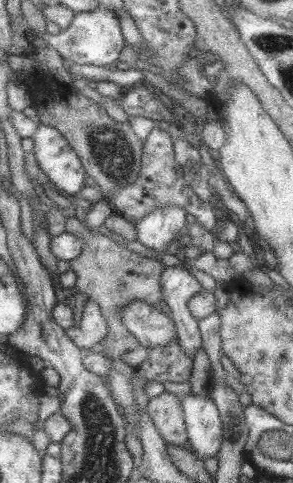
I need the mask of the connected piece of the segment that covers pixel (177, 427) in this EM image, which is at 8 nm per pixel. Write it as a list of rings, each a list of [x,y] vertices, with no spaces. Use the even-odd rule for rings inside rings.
[[[165,390],[149,400],[147,413],[166,443],[181,446],[188,441],[185,414],[179,396]]]

